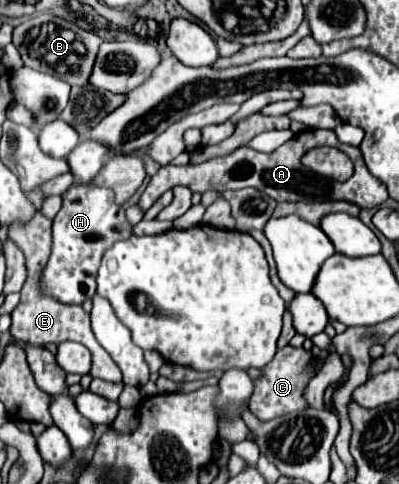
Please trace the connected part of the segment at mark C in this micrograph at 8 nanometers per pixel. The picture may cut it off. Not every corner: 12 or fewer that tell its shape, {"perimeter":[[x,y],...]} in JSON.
{"perimeter":[[284,314],[280,350],[256,380],[250,412],[270,420],[304,410],[316,356],[288,346],[296,336]]}

